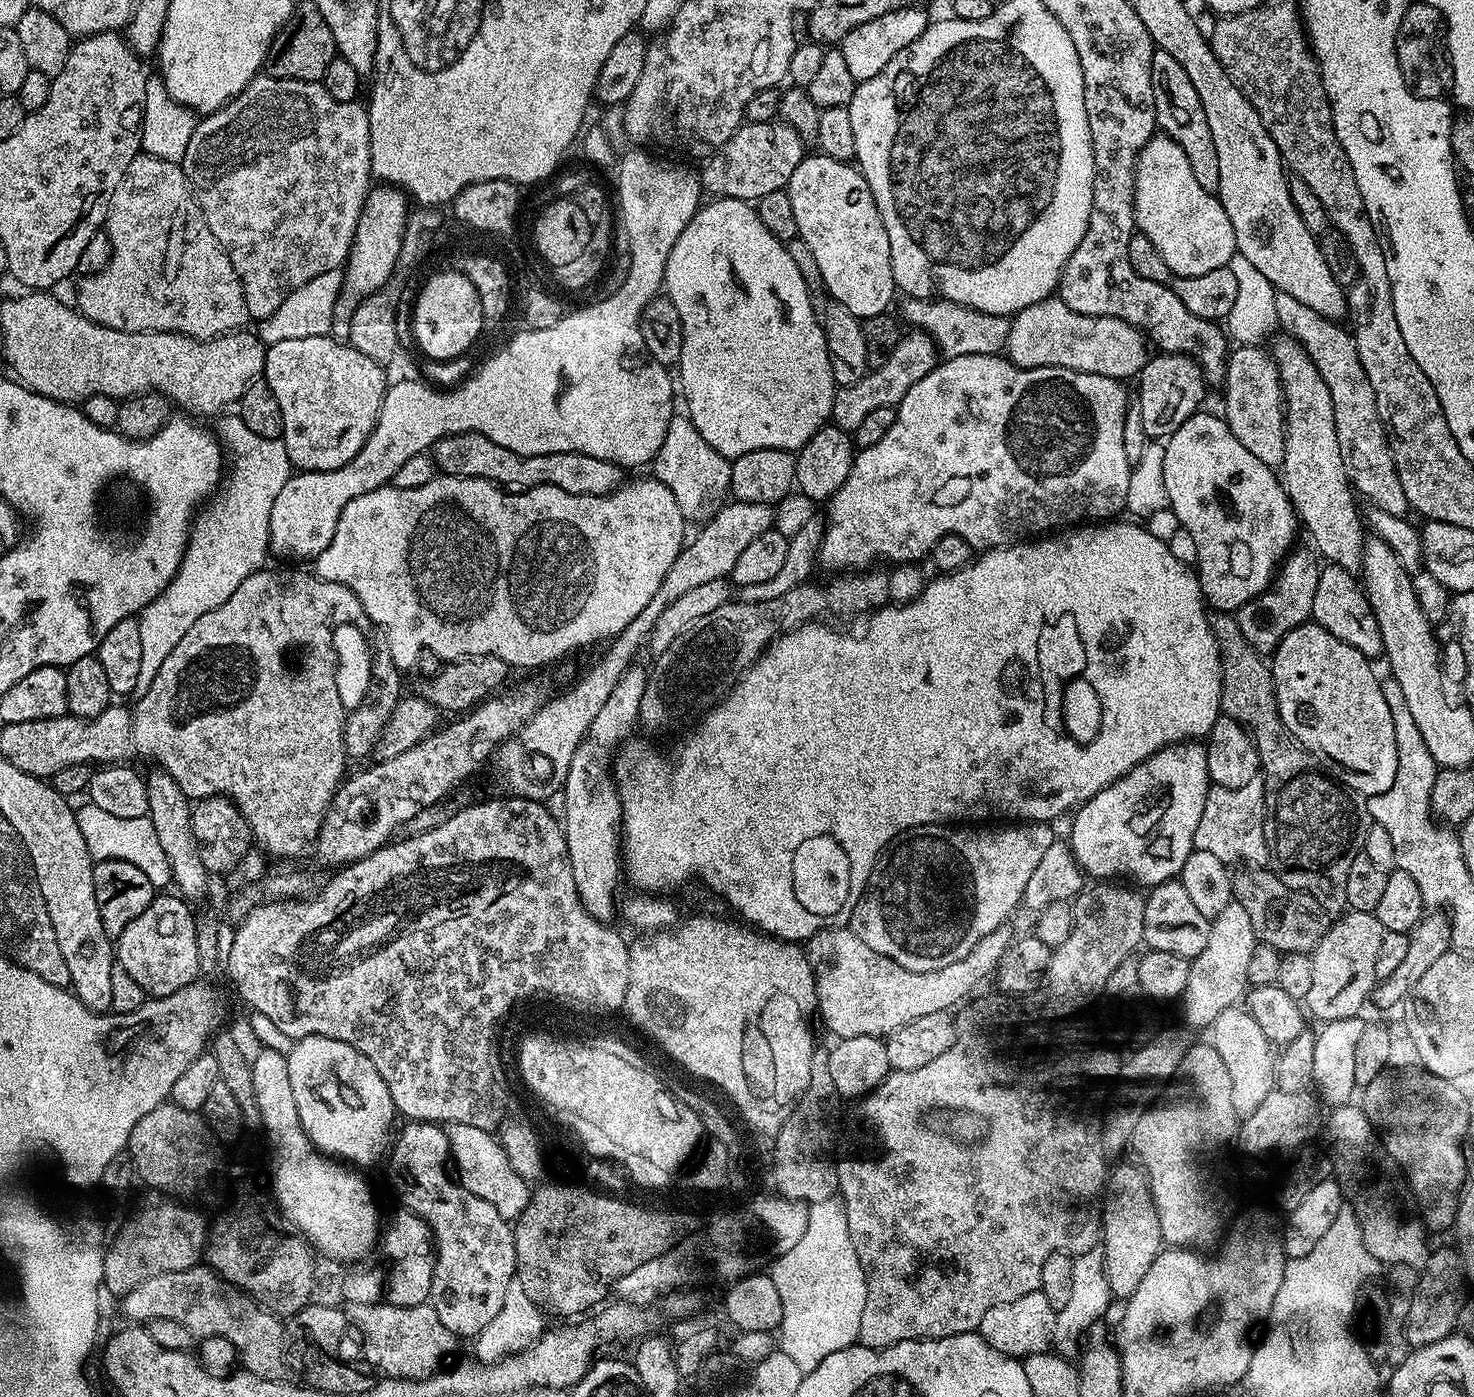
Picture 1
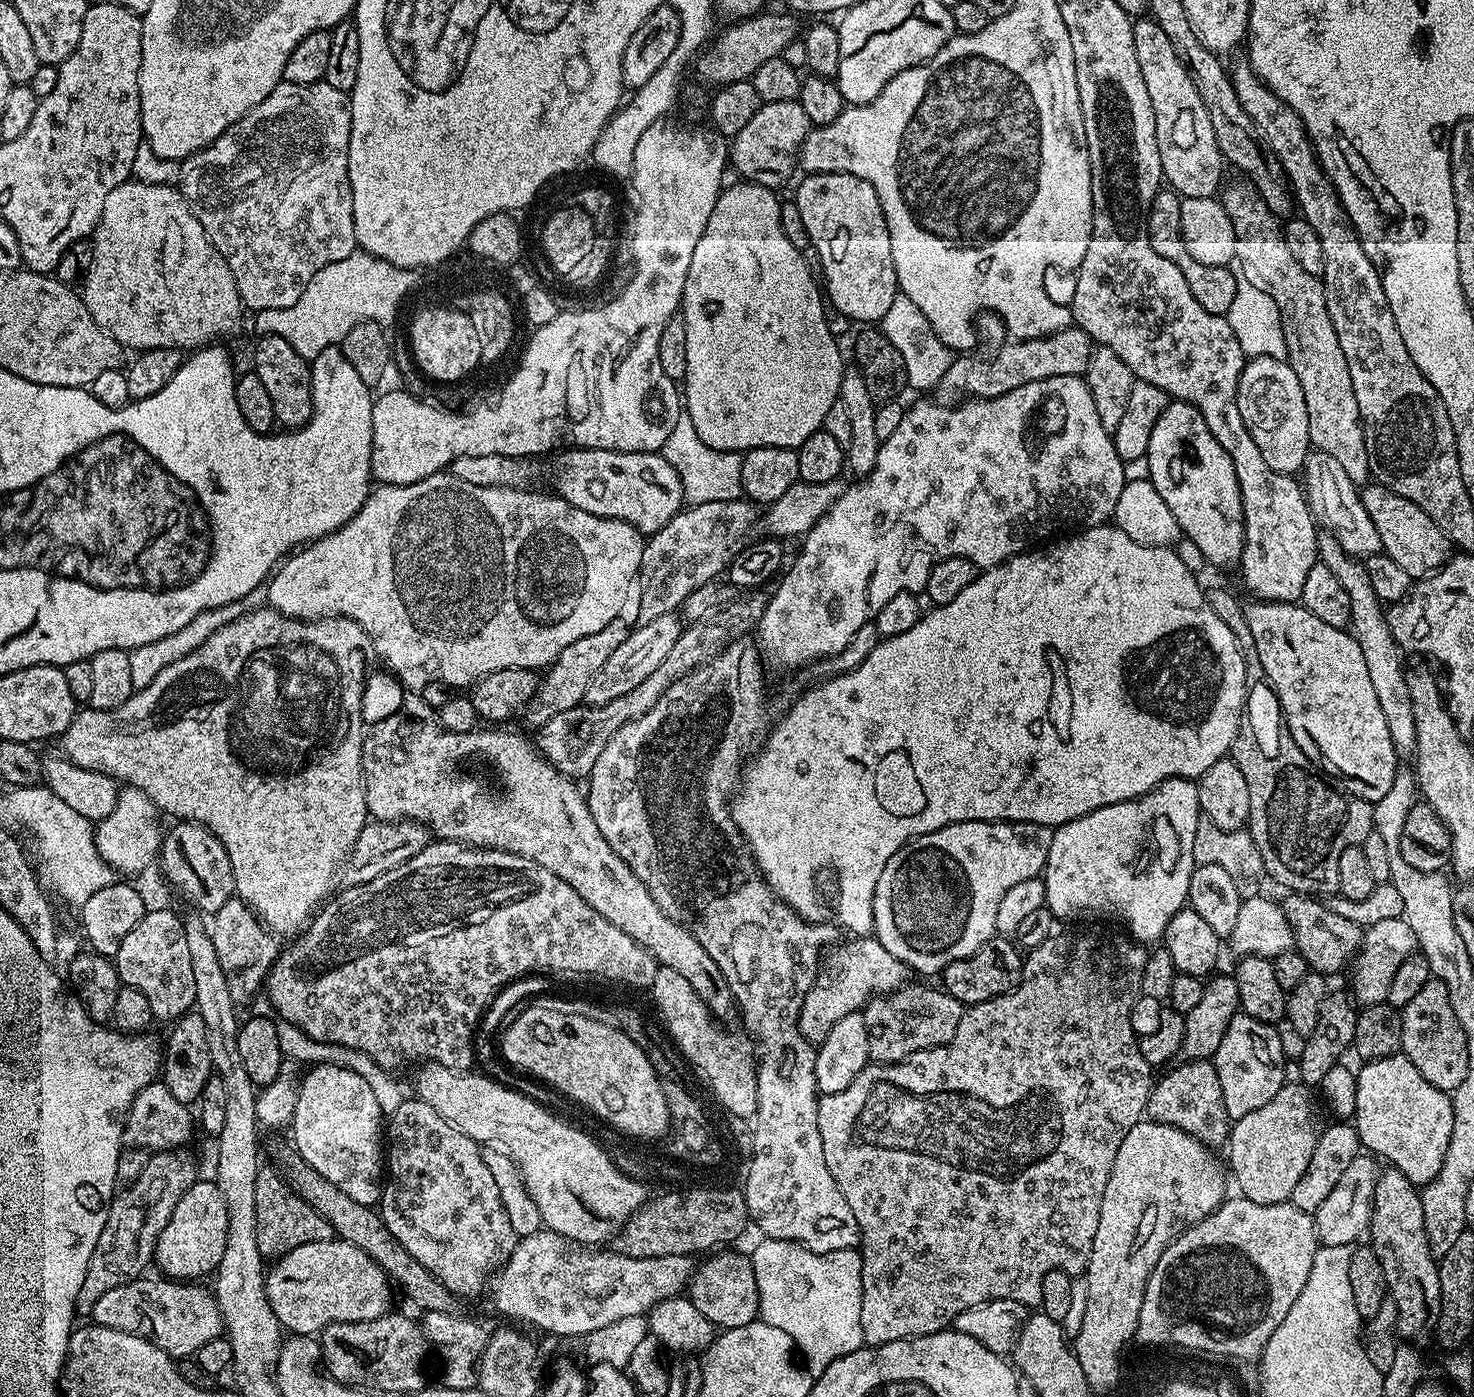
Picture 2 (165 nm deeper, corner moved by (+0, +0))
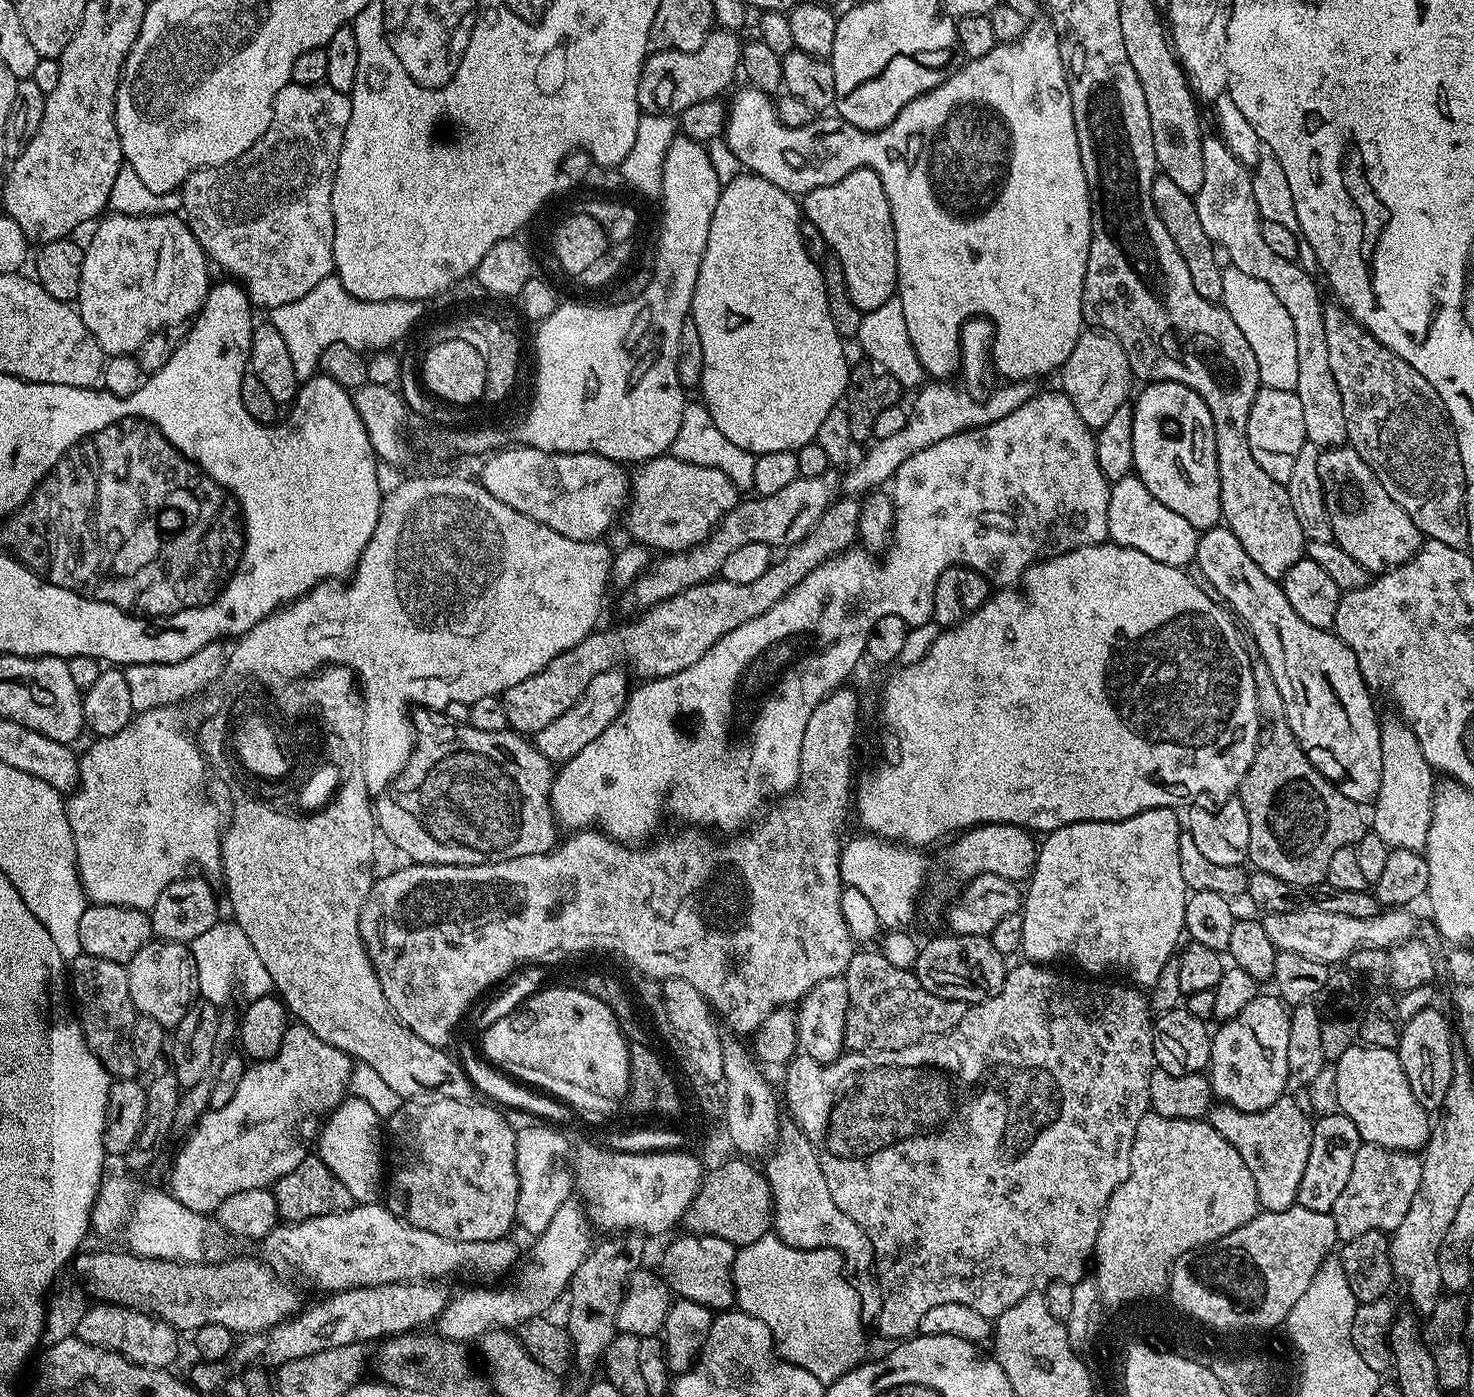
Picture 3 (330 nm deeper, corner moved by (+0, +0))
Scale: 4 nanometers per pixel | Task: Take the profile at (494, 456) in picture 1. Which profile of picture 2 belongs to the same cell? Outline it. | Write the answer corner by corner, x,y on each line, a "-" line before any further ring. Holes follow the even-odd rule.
572,446
557,451
551,460
555,495
570,502
570,506
578,506
578,510
586,510
586,514
624,520
641,534
662,530
662,526
685,507
678,473
660,452
619,452

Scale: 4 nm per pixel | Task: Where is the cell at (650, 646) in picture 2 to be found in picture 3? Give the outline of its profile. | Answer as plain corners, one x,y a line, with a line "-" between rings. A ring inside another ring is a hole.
620,666
594,674
594,678
590,678
590,684
586,686
576,704
570,706
570,710
566,710
562,718
554,718
554,722
550,722
546,730
535,733
536,749
550,761
563,762
574,758
578,750
590,746
590,742
594,742
594,738
598,738
598,734
602,734
602,730
606,730
606,726
614,722
614,718
618,718
618,714
628,703
630,687
628,688
627,675
629,676
629,673

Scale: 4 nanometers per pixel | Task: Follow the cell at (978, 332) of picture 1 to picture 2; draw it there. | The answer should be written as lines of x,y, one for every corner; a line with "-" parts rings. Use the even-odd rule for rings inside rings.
898,294
894,298
894,302
890,302
890,310
886,310
884,317
878,321
878,327
890,340
894,350
898,350
898,354
902,354
902,362
906,366
908,388
911,391
920,392
916,394
931,393
928,391
931,388
933,391
946,374
946,370
950,370
954,353
938,339
930,322
926,322
926,314
922,314
922,310
918,310
918,306
914,306
914,302
910,302
910,298

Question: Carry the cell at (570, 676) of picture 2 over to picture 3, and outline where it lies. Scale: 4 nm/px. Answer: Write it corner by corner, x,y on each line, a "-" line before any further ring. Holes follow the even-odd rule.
829,470
818,478
800,476
790,486
778,490
778,494
769,496
753,495
752,500
741,499
724,514
720,523
712,533
693,548
685,548
683,552
669,552
661,555
660,560
653,559
648,567
632,581
632,604
636,610
647,610
661,604
664,600
685,592
708,580
719,577
722,562
734,550
746,546
746,542
762,542
763,544
797,544
822,518
822,514
837,499
841,473

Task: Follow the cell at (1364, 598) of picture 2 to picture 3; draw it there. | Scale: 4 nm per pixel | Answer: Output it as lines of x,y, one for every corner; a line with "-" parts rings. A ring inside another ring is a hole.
1397,718
1380,725
1382,742
1381,788
1370,812
1371,831
1377,832
1389,849
1423,849
1432,817
1432,793
1434,791
1434,769
1426,762
1422,746
1414,730
1403,719

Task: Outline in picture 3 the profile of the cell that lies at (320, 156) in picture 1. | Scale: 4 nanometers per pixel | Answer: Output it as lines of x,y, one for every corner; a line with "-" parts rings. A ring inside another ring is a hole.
289,82
283,90
278,94
278,98
274,102
274,110
270,118
270,126
266,126
266,134
262,134
262,138
258,138
258,142
254,142
254,146
250,146
250,150
246,150
246,154
242,154
236,160
226,162
222,166
210,166
209,168
199,168
194,174
190,174
182,185
182,212
188,222
188,229
194,234
201,246
204,248
204,254
208,257
213,265
216,264
220,268
225,268
229,272
229,277
235,278
242,285
248,294
248,299
257,309
265,308
271,310
278,306
286,306
286,302
298,302
298,298
302,298
306,294
310,294
310,290
314,290
314,286
318,286
318,282
322,282
327,276
333,275
336,263
334,262
334,210
332,209
332,191
334,190
334,178
336,177
336,163
338,162
338,154
342,150
342,142
346,134
346,122
350,122
350,110
352,109
351,99
345,93
329,88
324,84
315,84
315,86
298,86

